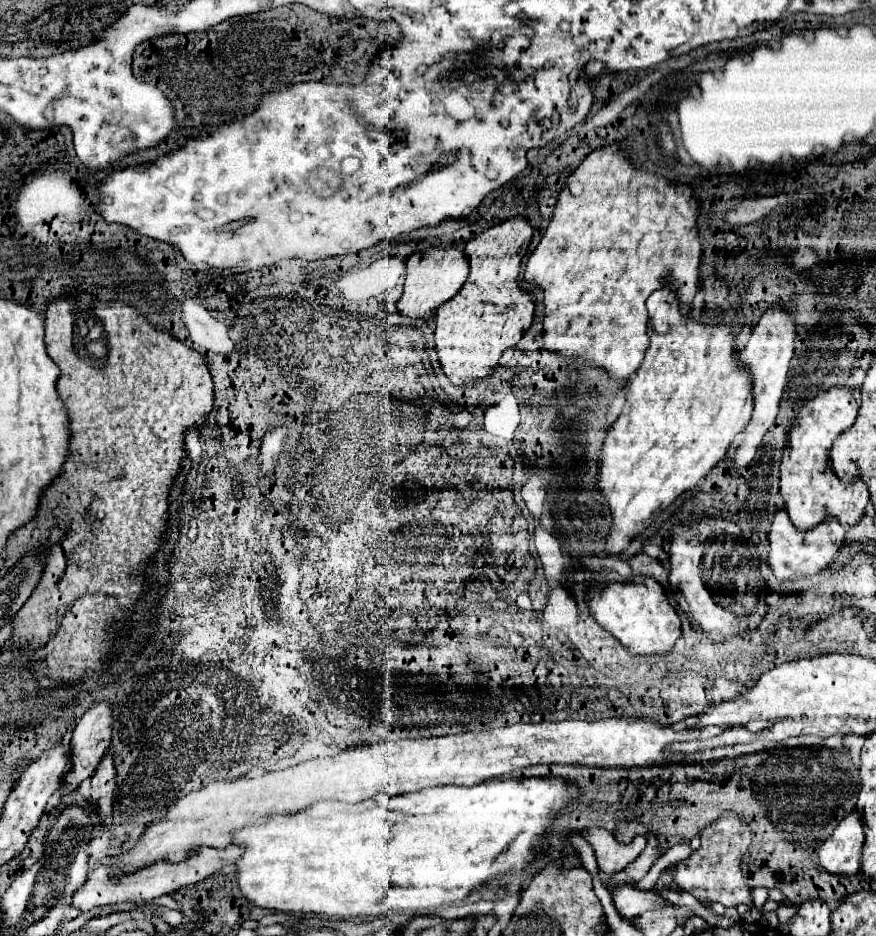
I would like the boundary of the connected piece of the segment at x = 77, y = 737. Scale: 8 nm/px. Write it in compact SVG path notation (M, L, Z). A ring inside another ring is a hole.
M93 701L83 713L81 719L77 719L75 731L73 731L73 767L65 777L63 791L69 793L79 787L79 783L93 775L97 763L101 761L105 749L111 743L111 731L113 731L113 715L111 705L107 701Z

